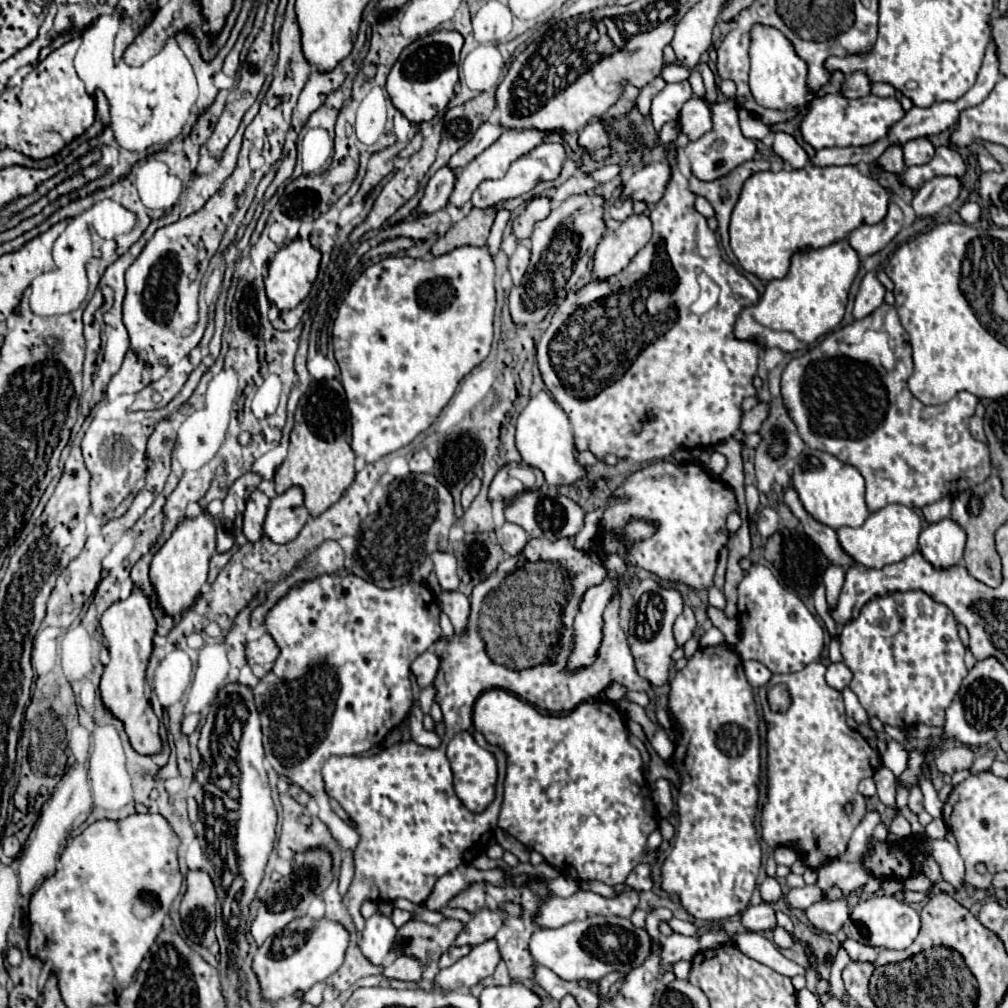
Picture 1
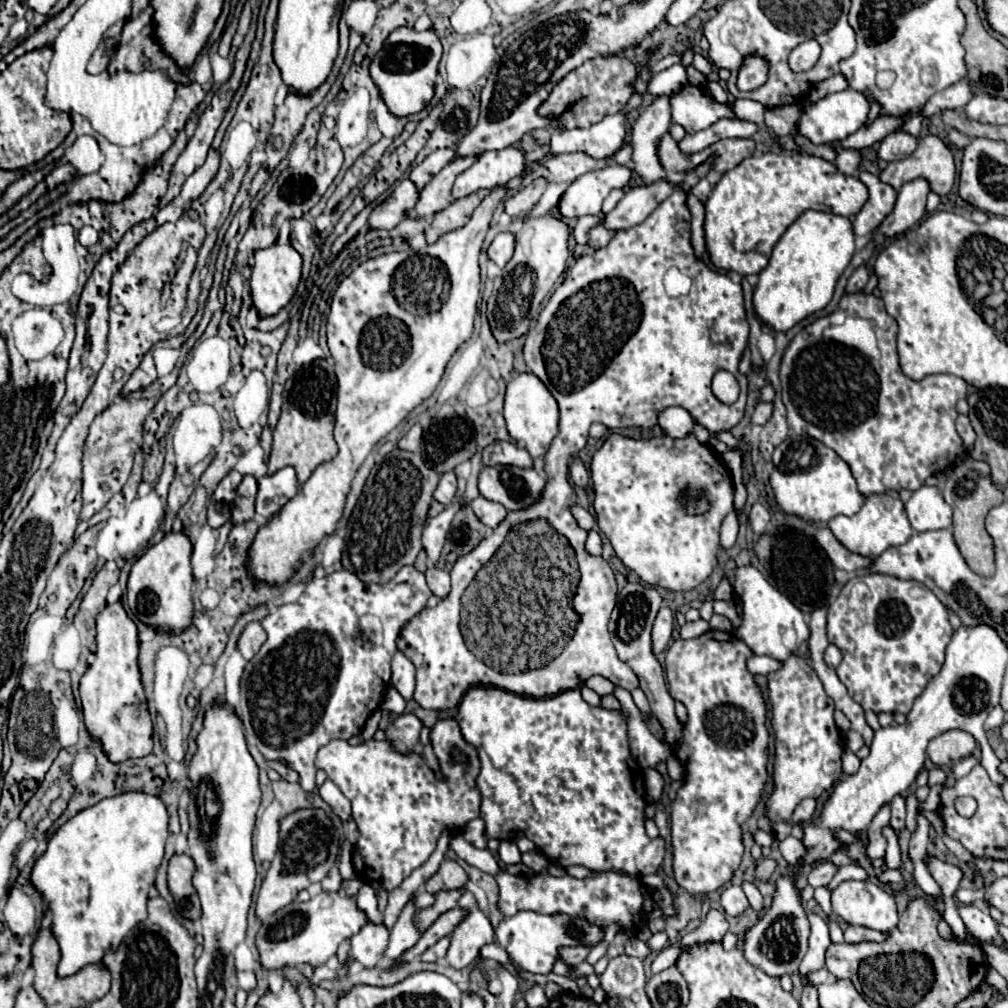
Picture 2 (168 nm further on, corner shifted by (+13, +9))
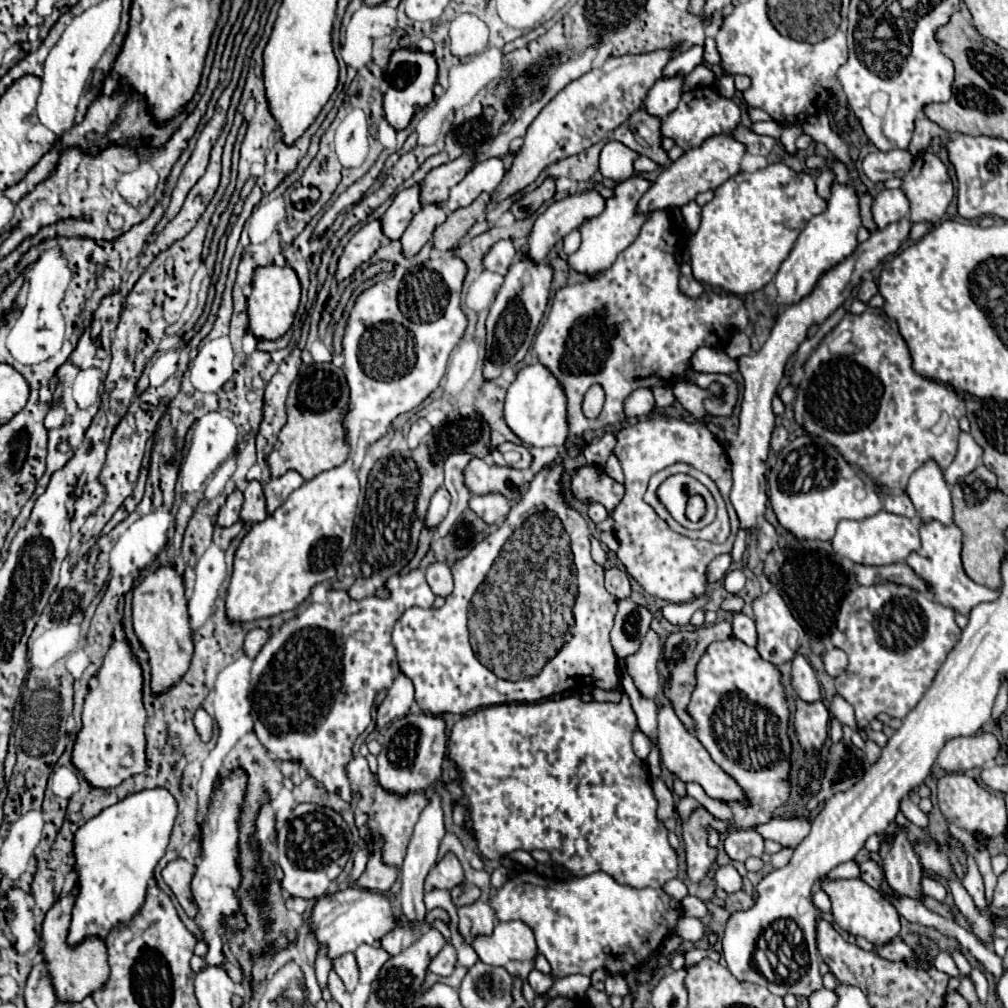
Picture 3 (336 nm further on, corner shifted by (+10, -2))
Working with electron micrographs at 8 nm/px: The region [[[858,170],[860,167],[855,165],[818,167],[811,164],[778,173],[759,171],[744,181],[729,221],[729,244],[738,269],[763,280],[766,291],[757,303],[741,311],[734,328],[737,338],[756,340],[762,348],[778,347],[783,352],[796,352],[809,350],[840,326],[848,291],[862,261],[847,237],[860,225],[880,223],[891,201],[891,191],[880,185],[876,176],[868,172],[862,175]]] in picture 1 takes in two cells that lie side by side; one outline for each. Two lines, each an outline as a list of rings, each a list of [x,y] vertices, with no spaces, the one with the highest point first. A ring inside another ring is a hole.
[[[811,164],[801,169],[792,168],[792,171],[782,169],[774,173],[769,170],[750,175],[744,181],[729,221],[729,244],[738,269],[765,283],[783,279],[788,274],[792,255],[798,250],[826,247],[847,238],[860,225],[880,223],[886,217],[891,191],[880,185],[876,176],[868,172],[862,175],[858,170],[860,167],[855,165],[818,167]]]
[[[847,238],[834,241],[826,247],[798,250],[792,255],[788,274],[783,279],[767,282],[766,291],[760,295],[757,303],[741,311],[734,328],[736,337],[741,340],[756,340],[762,348],[778,347],[783,352],[809,350],[817,341],[840,326],[846,311],[848,291],[859,273],[861,261],[858,252],[850,245]]]

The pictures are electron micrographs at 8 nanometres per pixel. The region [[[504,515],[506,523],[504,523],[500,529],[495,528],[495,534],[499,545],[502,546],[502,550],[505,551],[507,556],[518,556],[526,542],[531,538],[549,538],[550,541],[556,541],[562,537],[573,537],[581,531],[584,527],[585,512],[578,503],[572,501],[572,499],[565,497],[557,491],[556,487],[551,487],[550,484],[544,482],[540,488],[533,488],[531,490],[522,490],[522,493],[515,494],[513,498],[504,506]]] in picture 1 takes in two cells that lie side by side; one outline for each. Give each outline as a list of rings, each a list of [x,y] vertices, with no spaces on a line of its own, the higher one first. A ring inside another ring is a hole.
[[[544,482],[540,488],[522,490],[522,493],[515,494],[504,506],[505,520],[523,527],[531,538],[549,538],[556,541],[562,537],[573,537],[584,527],[585,512],[578,503],[565,497],[557,491],[556,487]]]
[[[508,521],[500,529],[495,528],[495,534],[499,545],[502,546],[502,550],[507,556],[518,556],[526,542],[531,539],[523,527]]]

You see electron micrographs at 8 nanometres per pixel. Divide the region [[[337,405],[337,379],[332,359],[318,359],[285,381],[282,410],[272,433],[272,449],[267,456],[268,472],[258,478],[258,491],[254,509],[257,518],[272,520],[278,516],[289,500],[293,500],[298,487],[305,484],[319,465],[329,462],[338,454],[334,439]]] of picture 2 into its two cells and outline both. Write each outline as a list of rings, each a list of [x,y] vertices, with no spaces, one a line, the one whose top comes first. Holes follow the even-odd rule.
[[[318,359],[285,381],[282,393],[282,410],[272,433],[272,449],[267,456],[271,476],[278,470],[292,466],[298,485],[305,484],[319,465],[329,462],[338,454],[334,439],[337,405],[337,379],[332,359]]]
[[[292,466],[278,470],[275,474],[257,479],[258,491],[254,509],[257,518],[272,520],[278,516],[289,500],[293,500],[298,492],[298,480]]]

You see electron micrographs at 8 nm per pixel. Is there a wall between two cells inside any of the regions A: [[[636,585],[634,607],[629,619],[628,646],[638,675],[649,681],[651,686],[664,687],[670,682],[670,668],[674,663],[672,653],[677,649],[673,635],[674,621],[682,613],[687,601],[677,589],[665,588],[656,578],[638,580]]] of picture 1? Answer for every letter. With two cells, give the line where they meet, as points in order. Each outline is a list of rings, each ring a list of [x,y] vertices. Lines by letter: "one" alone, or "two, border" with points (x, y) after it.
A: one

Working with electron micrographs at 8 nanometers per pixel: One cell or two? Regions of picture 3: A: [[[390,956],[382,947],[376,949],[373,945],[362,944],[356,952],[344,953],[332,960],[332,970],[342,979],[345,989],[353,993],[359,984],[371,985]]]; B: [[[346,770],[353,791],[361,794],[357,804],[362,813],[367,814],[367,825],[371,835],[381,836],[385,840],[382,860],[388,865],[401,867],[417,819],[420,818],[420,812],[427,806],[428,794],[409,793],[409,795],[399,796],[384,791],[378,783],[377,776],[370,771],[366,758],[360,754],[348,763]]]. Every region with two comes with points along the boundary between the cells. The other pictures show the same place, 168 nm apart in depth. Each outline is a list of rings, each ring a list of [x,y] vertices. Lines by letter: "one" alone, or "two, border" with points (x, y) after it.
A: two, border (355, 952), (354, 956), (358, 967), (359, 983)
B: one

